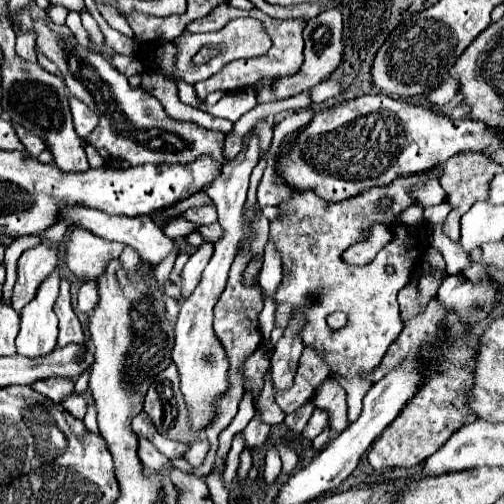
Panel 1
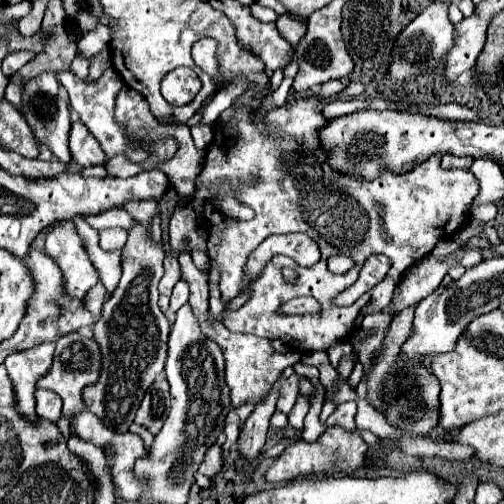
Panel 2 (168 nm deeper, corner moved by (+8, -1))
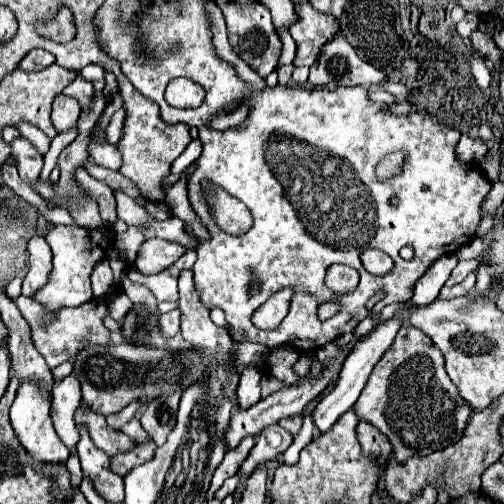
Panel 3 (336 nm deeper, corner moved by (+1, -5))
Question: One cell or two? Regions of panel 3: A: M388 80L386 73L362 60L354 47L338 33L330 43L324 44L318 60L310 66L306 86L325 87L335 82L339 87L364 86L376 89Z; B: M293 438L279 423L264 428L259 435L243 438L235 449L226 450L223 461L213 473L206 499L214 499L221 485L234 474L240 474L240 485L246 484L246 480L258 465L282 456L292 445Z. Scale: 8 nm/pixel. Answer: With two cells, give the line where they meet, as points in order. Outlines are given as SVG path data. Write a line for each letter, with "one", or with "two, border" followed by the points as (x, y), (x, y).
A: one
B: two, border (255, 436), (255, 443), (242, 462), (238, 472)

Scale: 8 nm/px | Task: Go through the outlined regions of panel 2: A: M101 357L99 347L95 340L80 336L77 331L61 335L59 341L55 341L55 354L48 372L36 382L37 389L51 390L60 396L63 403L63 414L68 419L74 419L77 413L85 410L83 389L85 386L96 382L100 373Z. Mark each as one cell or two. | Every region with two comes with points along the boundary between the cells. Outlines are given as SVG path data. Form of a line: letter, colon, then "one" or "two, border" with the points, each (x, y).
A: one

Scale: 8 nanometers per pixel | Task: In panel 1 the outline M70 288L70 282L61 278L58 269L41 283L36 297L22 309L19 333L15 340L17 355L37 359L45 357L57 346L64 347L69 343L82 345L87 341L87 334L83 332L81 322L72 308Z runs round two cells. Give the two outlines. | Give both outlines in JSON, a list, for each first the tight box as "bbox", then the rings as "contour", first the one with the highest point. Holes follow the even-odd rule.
[{"bbox":[16,270,61,359],"contour":[[[54,270],[41,283],[36,297],[21,312],[19,333],[16,336],[16,354],[28,359],[45,357],[57,346],[58,318],[53,305],[59,295],[61,276]]]},{"bbox":[53,278,87,347],"contour":[[[61,278],[59,295],[53,305],[53,311],[58,318],[59,347],[67,346],[69,343],[82,345],[87,341],[87,334],[83,332],[81,322],[72,308],[70,288],[70,282],[66,278]]]}]

